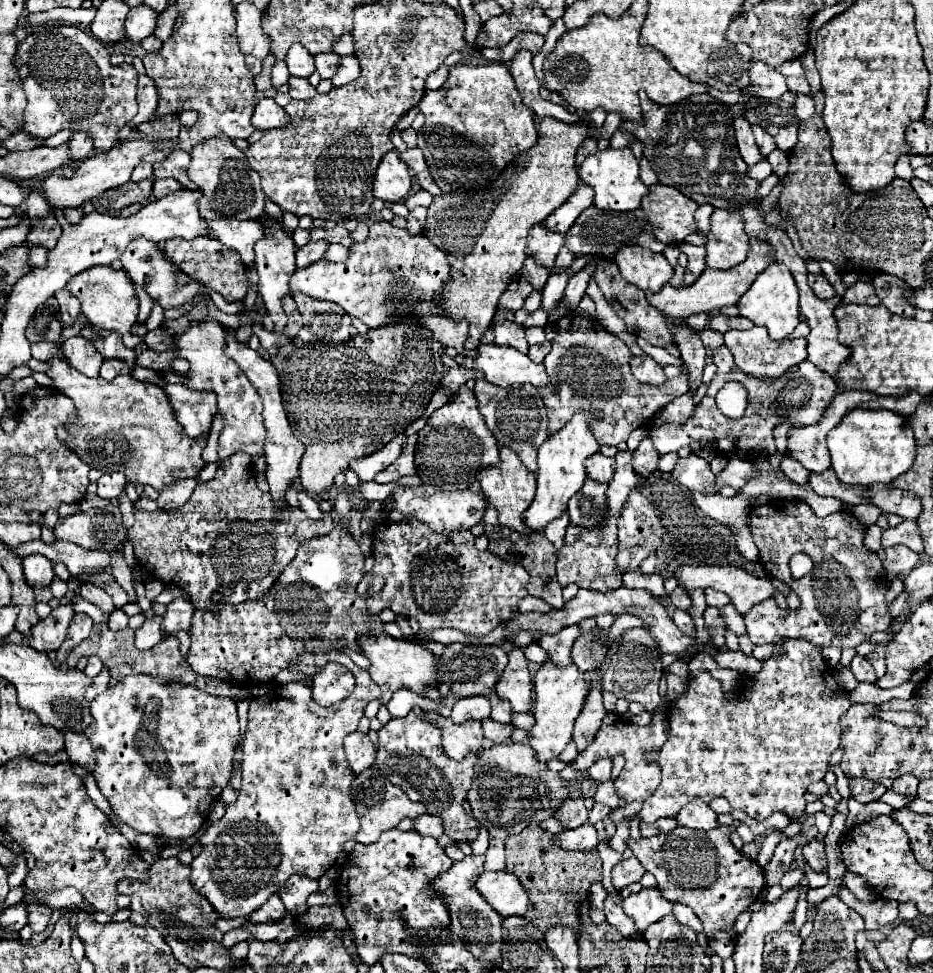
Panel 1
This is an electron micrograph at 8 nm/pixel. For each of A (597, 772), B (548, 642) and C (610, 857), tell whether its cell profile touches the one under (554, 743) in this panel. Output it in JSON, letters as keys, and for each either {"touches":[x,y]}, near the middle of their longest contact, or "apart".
{"A":"apart","B":{"touches":[559,664]},"C":"apart"}

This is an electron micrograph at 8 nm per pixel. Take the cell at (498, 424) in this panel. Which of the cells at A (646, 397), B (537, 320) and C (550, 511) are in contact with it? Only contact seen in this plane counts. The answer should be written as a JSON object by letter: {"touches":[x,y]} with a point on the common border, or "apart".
{"A":{"touches":[546,409]},"B":"apart","C":{"touches":[537,453]}}

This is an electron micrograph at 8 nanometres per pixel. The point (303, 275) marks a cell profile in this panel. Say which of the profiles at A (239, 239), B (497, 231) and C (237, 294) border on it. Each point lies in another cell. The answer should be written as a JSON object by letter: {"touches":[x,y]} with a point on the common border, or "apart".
{"A":"apart","B":{"touches":[446,285]},"C":"apart"}

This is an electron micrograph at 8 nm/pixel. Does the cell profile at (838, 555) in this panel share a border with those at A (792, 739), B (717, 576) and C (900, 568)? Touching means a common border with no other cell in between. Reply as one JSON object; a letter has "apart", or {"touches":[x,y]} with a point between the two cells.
{"A":{"touches":[799,637]},"B":{"touches":[758,603]},"C":{"touches":[884,570]}}

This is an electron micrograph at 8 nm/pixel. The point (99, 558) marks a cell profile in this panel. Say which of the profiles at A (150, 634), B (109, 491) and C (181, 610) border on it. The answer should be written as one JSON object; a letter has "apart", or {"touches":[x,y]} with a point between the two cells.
{"A":"apart","B":"apart","C":"apart"}

